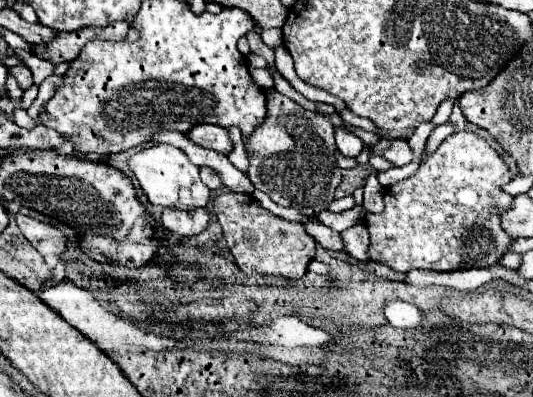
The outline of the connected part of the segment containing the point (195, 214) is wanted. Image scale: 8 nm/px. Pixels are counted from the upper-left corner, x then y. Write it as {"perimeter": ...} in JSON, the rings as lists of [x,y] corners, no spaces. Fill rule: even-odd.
{"perimeter":[[[162,209],[162,225],[176,237],[194,237],[208,227],[208,211],[206,209]]]}

